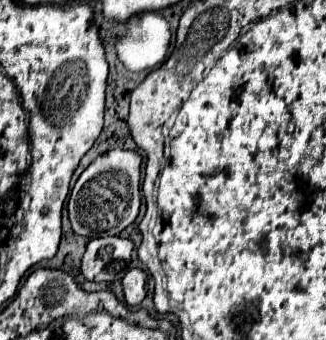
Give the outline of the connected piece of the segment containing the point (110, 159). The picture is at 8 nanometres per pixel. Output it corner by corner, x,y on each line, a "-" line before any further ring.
111,149
97,159
81,173
71,195
69,195
69,219
77,235
83,237
109,237
119,235
127,225
137,219
141,205
141,155
125,149

